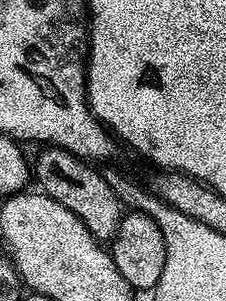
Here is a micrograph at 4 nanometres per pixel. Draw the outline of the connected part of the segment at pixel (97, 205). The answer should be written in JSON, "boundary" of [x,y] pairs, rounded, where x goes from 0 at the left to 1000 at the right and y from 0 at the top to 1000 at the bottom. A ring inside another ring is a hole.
{"boundary":[[[195,492],[159,538],[150,532],[150,591],[177,601],[173,628],[212,654],[257,664],[274,691],[310,691],[327,718],[381,744],[381,757],[447,804],[478,811],[509,794],[540,721],[540,688],[504,651],[487,611],[469,611],[456,575],[403,535],[345,525],[301,498]]]}

